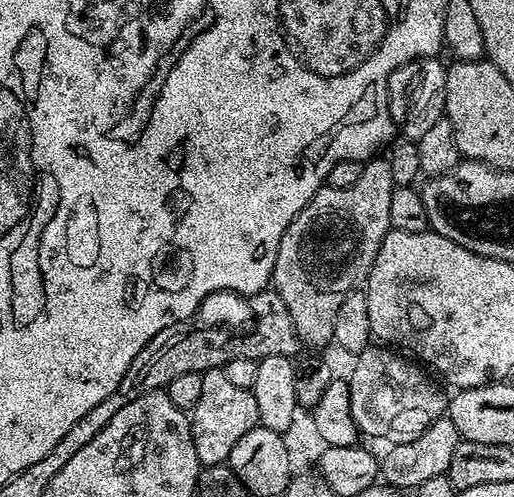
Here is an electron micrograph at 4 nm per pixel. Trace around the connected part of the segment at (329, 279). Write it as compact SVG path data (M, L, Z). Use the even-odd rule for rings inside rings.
M386 158L368 159L363 163L361 178L353 185L320 187L285 229L271 278L273 289L293 317L300 344L319 347L334 340L341 301L366 280L381 241L392 230L389 197L395 186L393 169L389 169Z

